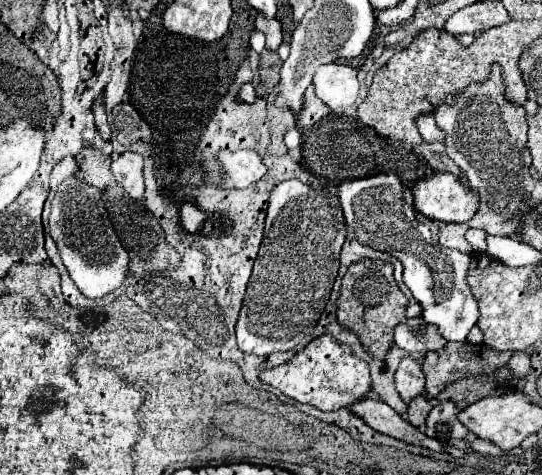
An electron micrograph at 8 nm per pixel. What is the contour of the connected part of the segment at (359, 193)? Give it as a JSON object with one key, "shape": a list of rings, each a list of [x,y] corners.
{"shape":[[[376,174],[346,180],[338,186],[338,196],[346,224],[354,228],[356,238],[362,244],[368,244],[376,250],[386,250],[400,258],[404,264],[404,284],[412,290],[412,296],[422,306],[424,322],[436,326],[446,340],[464,342],[470,328],[478,320],[478,304],[466,284],[470,256],[434,242],[430,228],[420,224],[414,216],[414,210],[406,206],[402,182],[396,174]]]}

